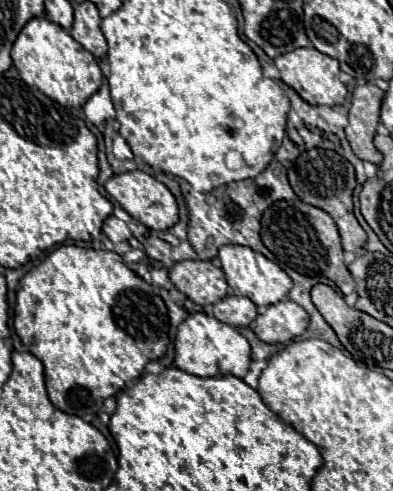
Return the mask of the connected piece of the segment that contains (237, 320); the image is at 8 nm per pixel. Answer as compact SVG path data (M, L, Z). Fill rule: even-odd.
M229 296L213 304L213 316L229 326L249 326L257 316L257 306L245 296Z

